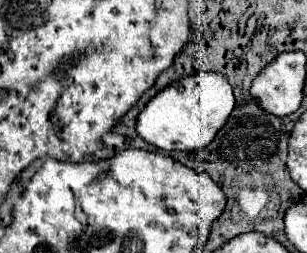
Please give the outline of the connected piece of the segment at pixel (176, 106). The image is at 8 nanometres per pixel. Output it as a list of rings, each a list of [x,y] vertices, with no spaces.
[[[198,72],[182,76],[164,90],[160,90],[140,110],[136,118],[136,132],[148,144],[172,152],[172,150],[198,150],[212,142],[216,132],[224,126],[234,108],[234,94],[228,78],[218,72]]]

